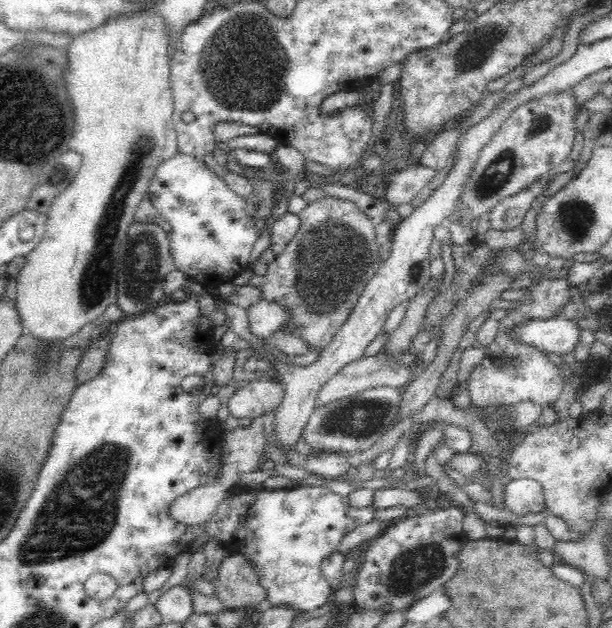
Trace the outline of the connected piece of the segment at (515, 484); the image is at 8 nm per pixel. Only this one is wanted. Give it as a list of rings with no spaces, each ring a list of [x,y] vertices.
[[[527,478],[505,480],[503,507],[513,526],[516,516],[525,520],[528,513],[541,513],[547,509],[543,487]]]

